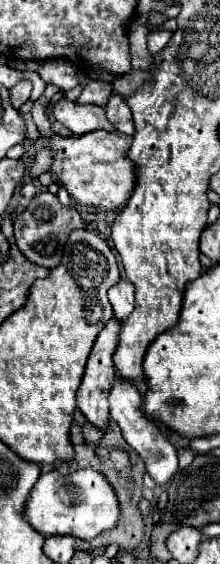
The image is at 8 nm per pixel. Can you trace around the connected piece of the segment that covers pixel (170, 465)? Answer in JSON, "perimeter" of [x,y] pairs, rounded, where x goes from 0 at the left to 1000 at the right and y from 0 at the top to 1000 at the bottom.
{"perimeter":[[[527,665],[527,676],[518,676],[518,683],[500,690],[500,700],[491,700],[491,715],[500,715],[500,739],[509,739],[509,746],[536,750],[536,757],[555,761],[555,771],[582,782],[582,789],[655,814],[673,842],[718,860],[764,856],[782,849],[782,842],[809,835],[809,803],[782,793],[782,785],[736,771],[736,764],[718,761],[718,754],[700,746],[673,746],[645,736],[645,729],[636,729],[645,700],[636,700],[618,679],[600,679],[600,676],[555,672],[545,665]]]}

